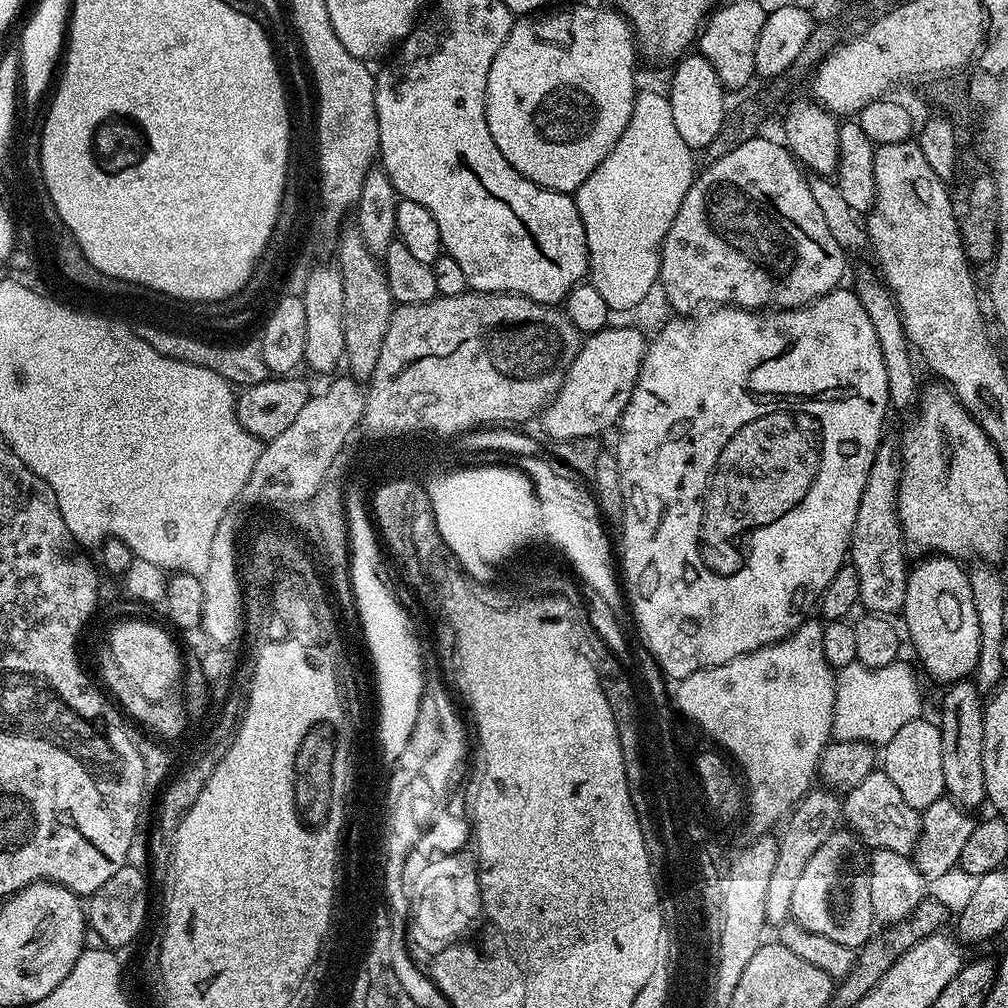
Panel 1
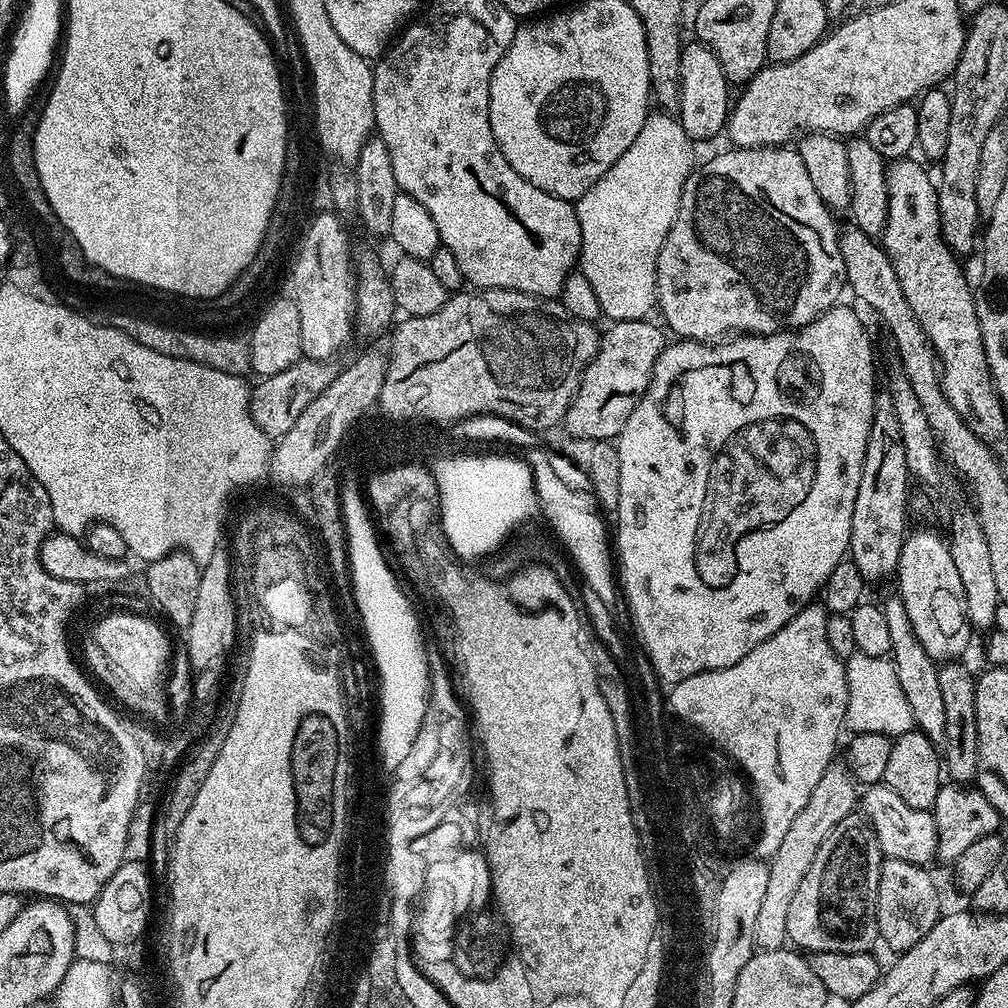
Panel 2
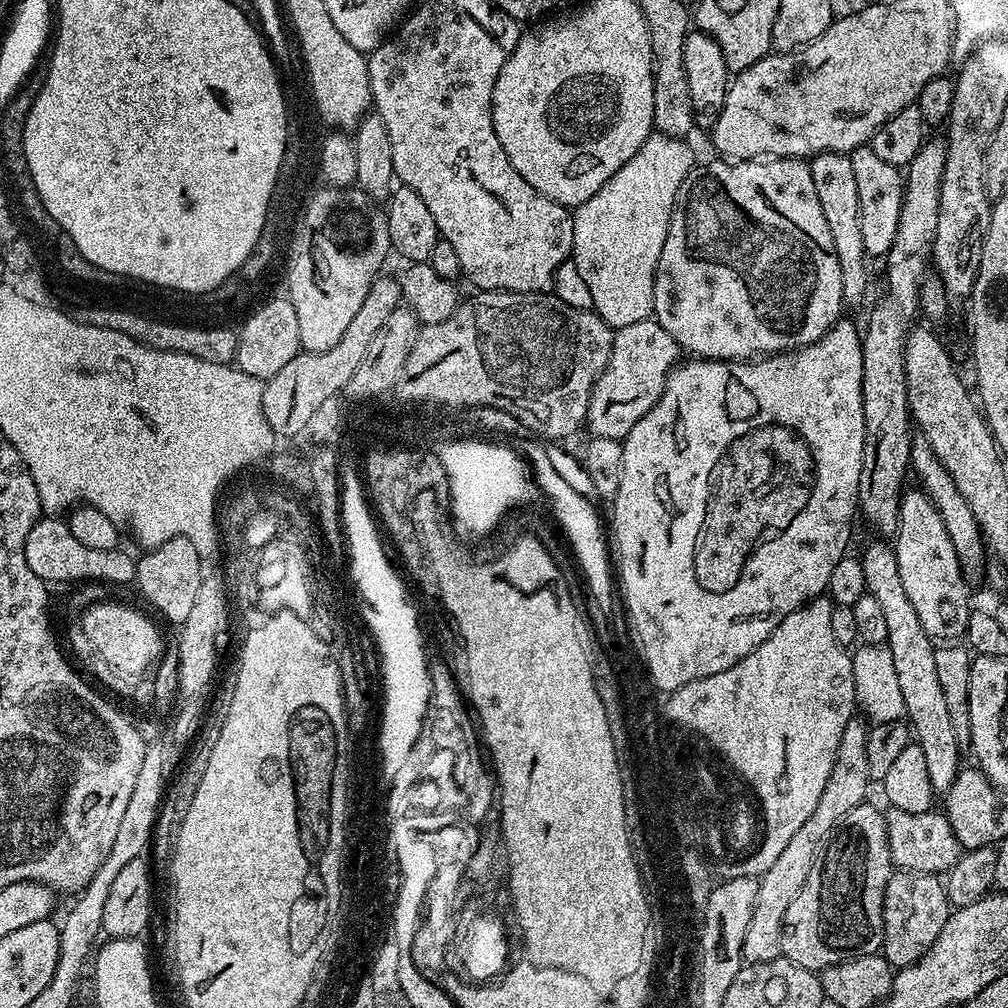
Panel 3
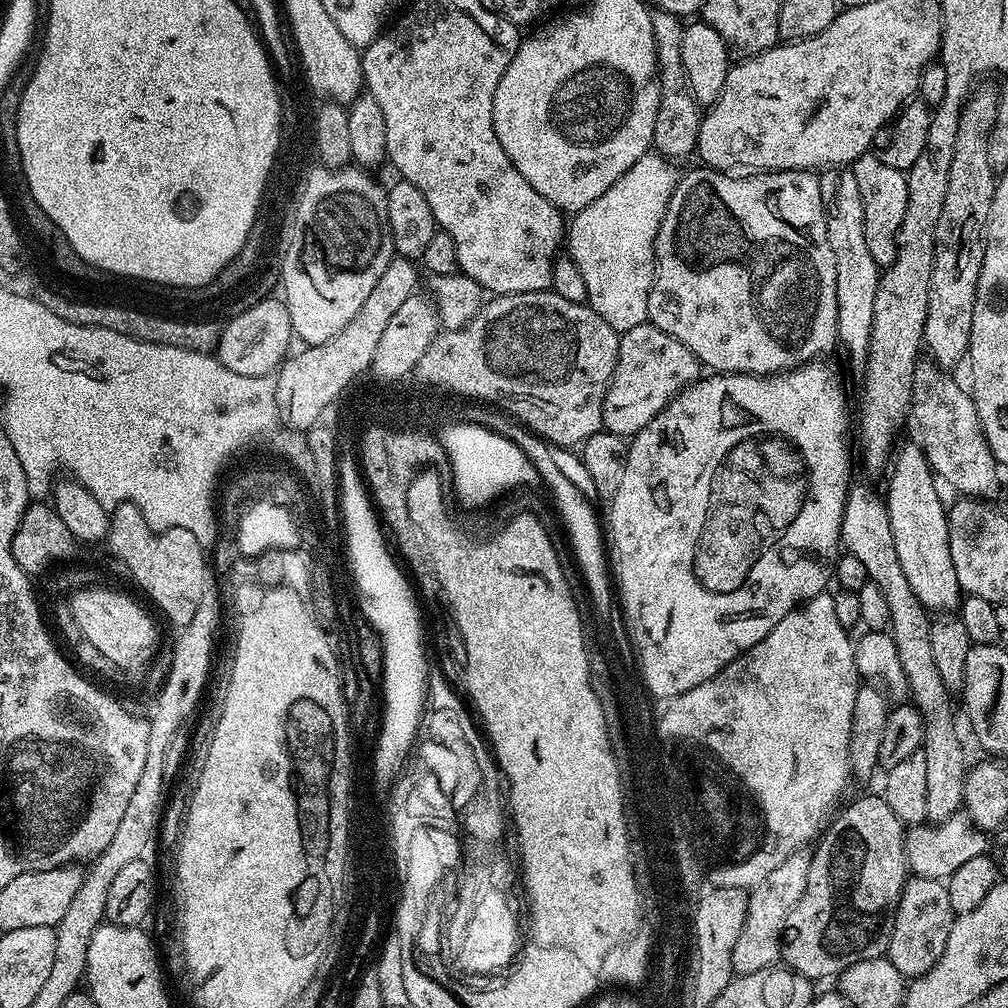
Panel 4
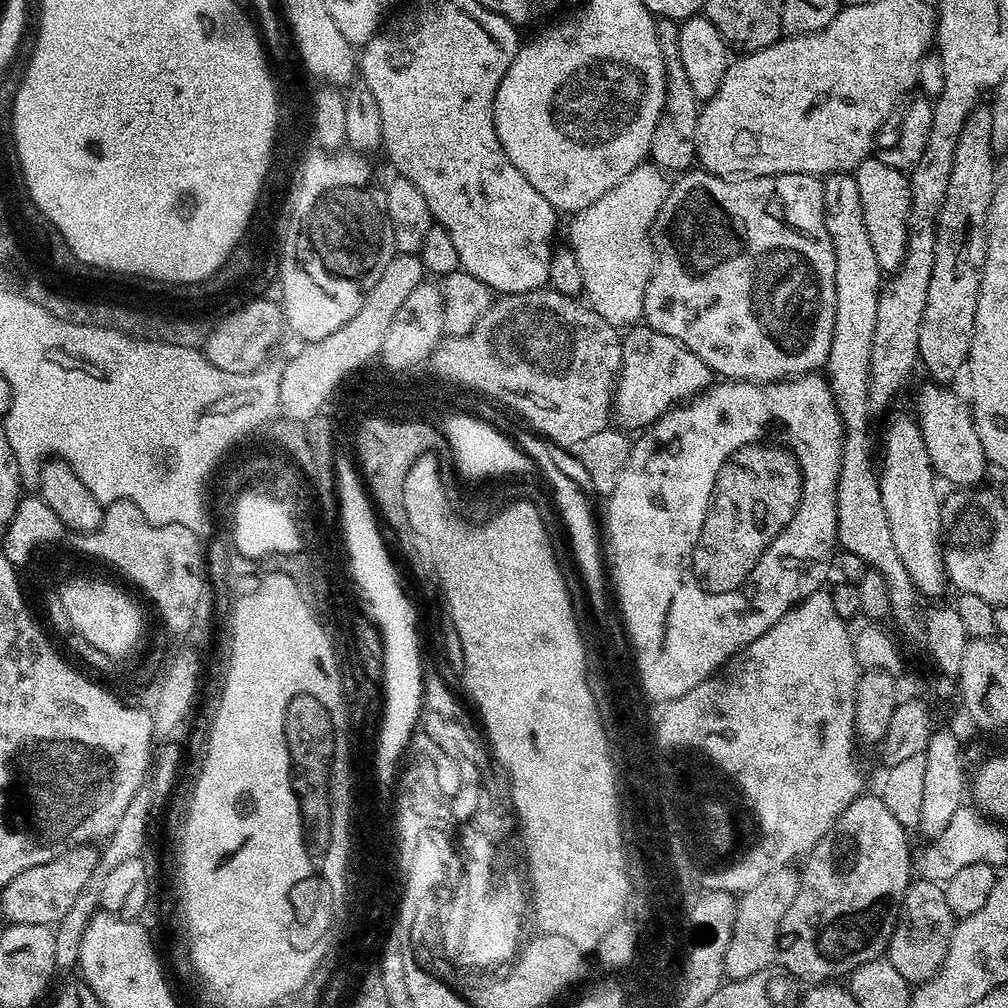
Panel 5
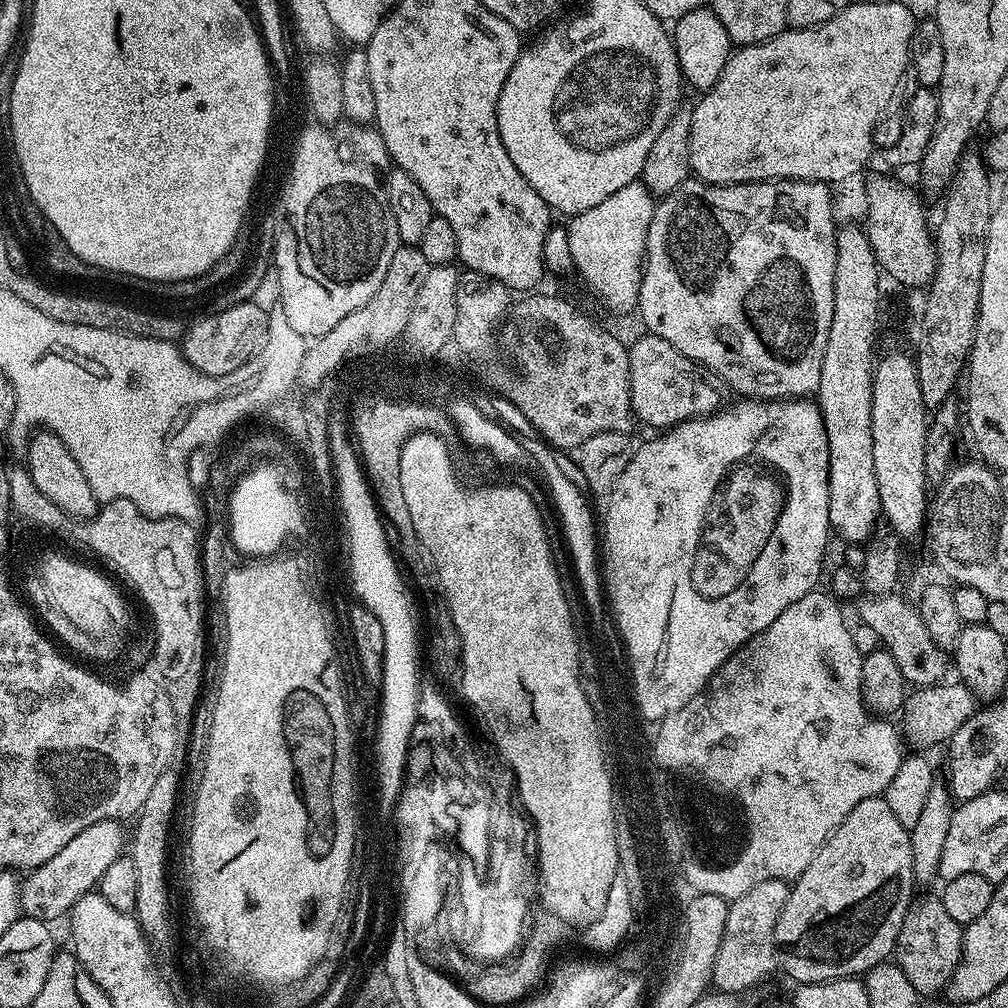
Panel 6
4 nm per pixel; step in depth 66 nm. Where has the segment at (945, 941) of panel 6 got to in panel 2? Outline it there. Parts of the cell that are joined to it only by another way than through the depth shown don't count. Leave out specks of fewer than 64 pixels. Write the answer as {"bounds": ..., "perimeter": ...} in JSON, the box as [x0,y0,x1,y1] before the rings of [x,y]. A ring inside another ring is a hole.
{"bounds":[876,859,940,954],"perimeter":[[[885,859],[880,868],[878,898],[876,899],[876,930],[881,941],[888,943],[892,954],[908,952],[940,921],[940,892],[936,880],[923,864]]]}

